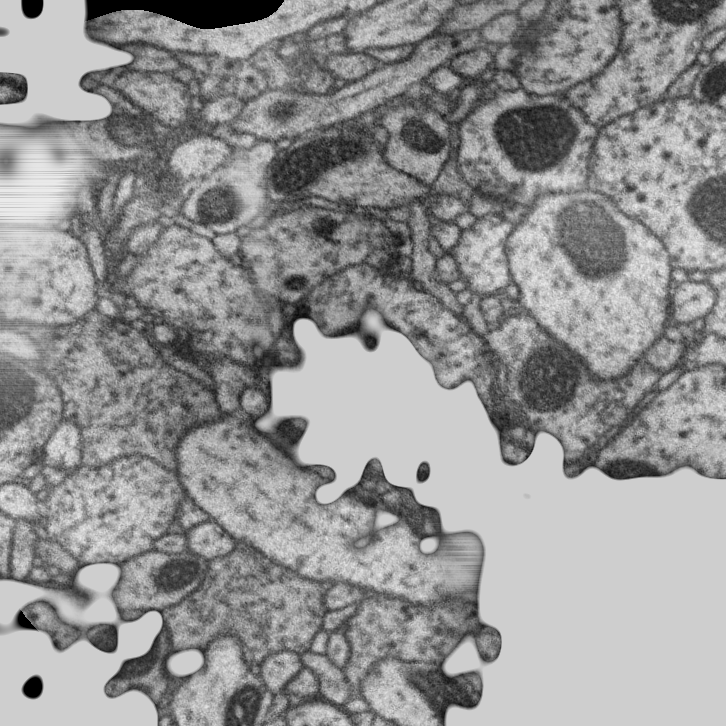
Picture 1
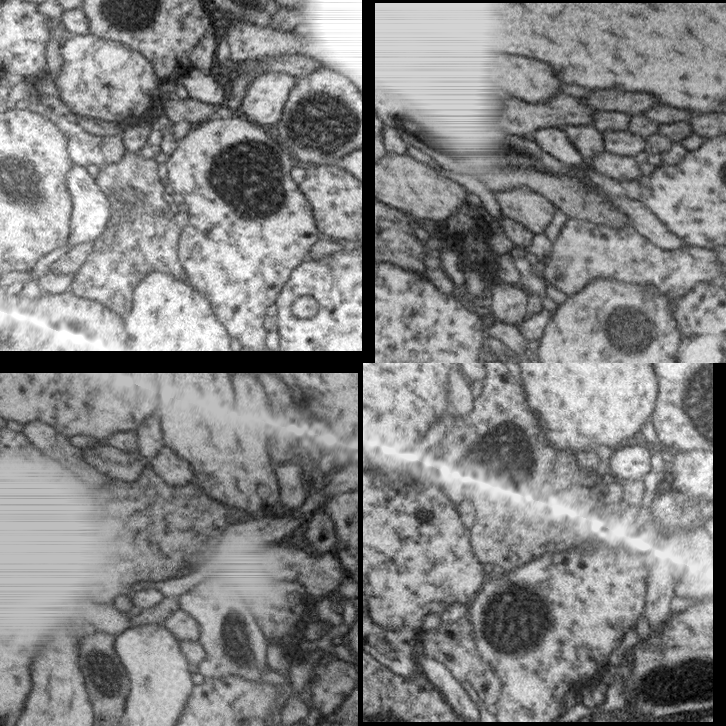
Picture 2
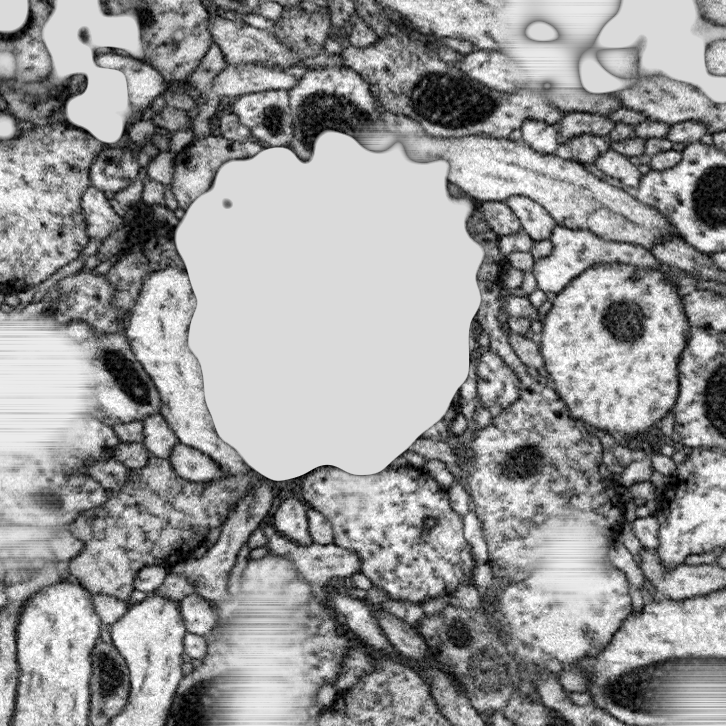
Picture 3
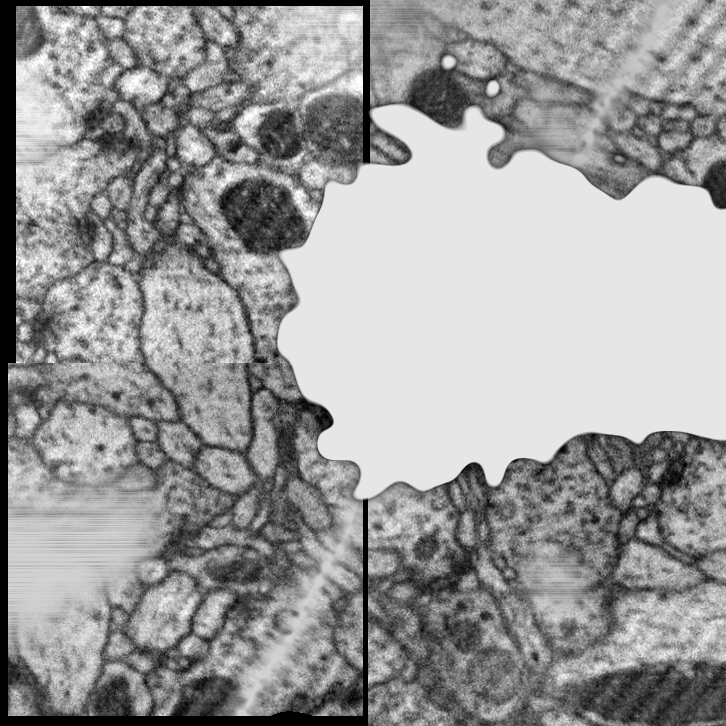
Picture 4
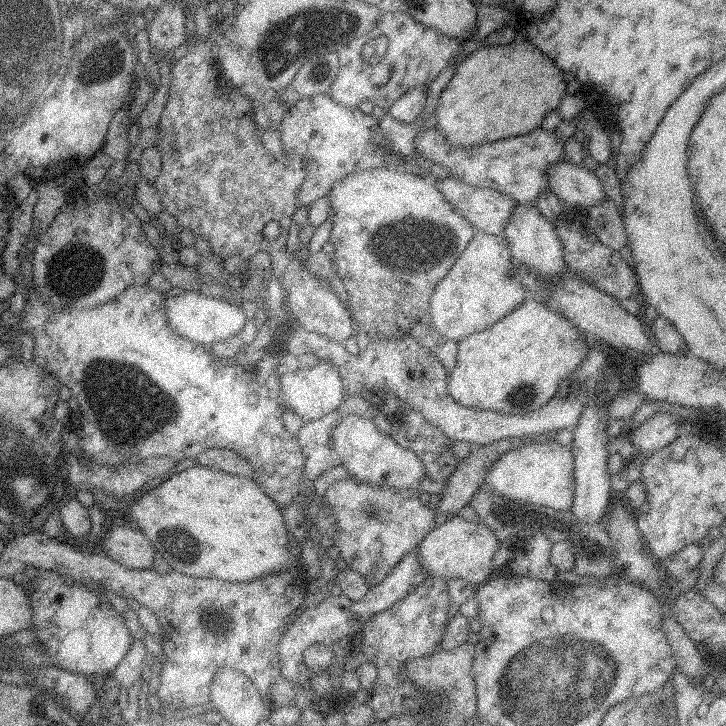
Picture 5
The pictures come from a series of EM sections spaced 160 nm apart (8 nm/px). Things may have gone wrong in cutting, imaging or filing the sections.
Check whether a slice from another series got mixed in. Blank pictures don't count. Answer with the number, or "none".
5

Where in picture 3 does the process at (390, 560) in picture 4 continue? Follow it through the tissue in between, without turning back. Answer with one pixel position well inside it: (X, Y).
(318, 564)

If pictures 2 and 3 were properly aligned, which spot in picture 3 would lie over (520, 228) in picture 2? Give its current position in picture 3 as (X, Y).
(516, 228)

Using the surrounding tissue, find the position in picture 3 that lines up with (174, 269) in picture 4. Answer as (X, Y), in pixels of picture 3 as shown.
(163, 256)

